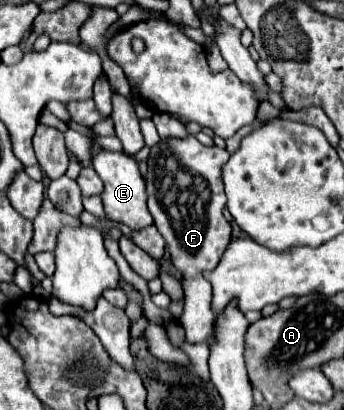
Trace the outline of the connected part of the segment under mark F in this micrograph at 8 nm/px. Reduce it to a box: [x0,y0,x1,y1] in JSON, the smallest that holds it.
[147,136,231,342]

